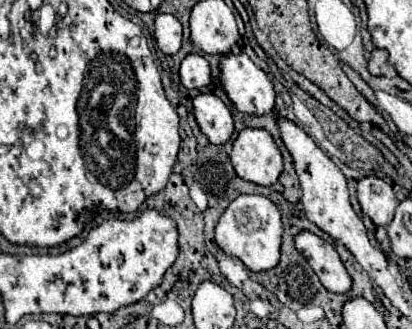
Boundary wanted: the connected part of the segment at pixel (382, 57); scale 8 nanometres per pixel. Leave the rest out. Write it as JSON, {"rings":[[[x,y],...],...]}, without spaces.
{"rings":[[[373,49],[371,57],[369,57],[371,75],[385,75],[387,73],[387,57],[389,57],[389,53],[385,49]]]}

